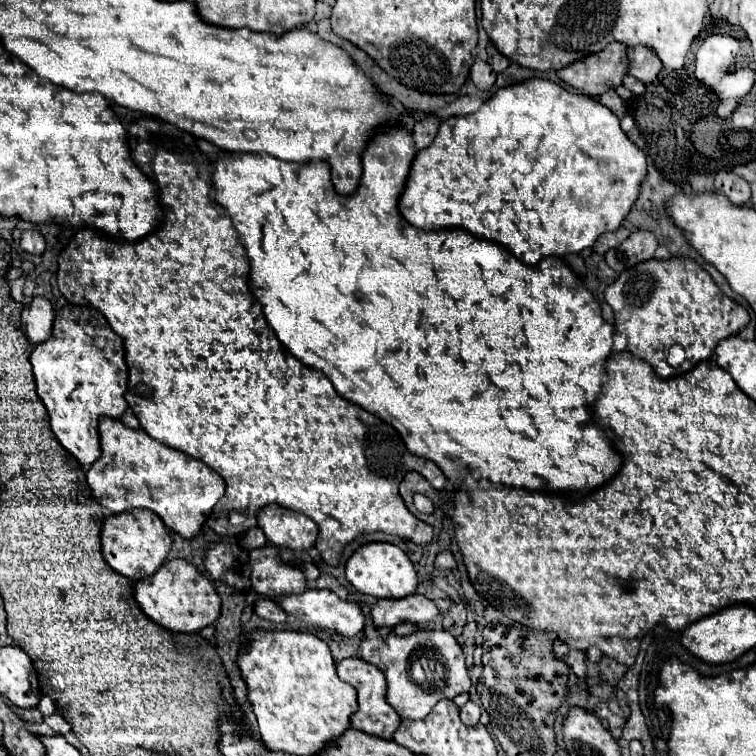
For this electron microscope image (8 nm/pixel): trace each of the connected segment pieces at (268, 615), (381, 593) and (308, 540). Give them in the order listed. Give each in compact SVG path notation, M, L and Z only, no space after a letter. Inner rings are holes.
M267 597L255 601L255 613L261 619L271 621L271 623L285 623L287 621L287 613L279 605L275 605L275 601L271 601Z
M379 541L365 543L357 551L353 551L353 555L345 563L345 577L359 593L371 595L377 599L383 599L383 597L401 599L415 593L415 587L417 587L417 573L409 557L397 545L379 543Z
M265 505L257 513L257 525L271 543L293 551L309 551L317 539L317 525L309 517L281 505Z

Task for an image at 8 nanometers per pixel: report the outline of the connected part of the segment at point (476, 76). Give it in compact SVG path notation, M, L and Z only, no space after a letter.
M477 59L471 67L471 81L481 89L481 91L487 91L491 89L491 85L495 83L495 71L481 59Z

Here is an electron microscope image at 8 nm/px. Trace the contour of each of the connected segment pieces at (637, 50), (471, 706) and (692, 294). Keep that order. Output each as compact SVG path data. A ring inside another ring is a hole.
M647 45L631 47L629 49L629 61L631 61L629 75L637 77L643 83L651 83L663 67L663 63L655 57L655 51L647 49Z
M467 701L461 709L461 721L465 723L465 725L477 725L479 723L479 717L481 717L481 707L477 705L477 703L473 703L473 701Z
M687 257L649 259L623 271L617 281L605 289L605 301L615 313L617 333L629 341L627 349L647 361L663 379L687 373L695 363L707 359L721 339L749 323L747 309L721 293L711 275L695 259ZM677 343L683 345L687 357L679 367L671 367L667 353L669 347Z

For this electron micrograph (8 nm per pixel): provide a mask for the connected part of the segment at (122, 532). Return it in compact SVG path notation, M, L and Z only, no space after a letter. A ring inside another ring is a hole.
M147 509L123 511L117 515L109 515L101 529L101 551L105 561L123 577L131 581L141 581L151 577L163 563L171 549L169 529L163 525L159 515Z

